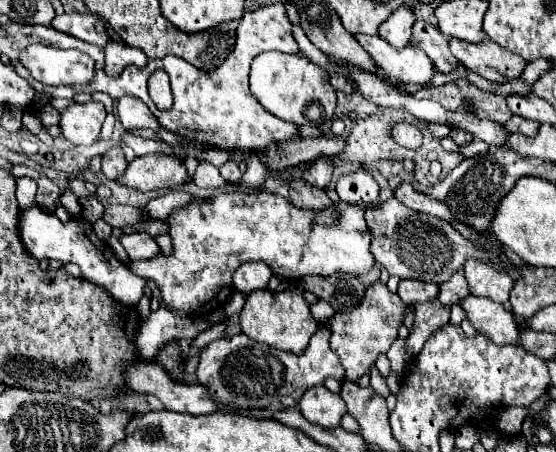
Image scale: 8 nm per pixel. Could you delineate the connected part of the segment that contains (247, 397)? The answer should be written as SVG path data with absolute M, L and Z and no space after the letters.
M320 328L314 336L310 346L302 354L292 354L284 350L270 348L266 344L254 342L246 334L238 334L232 338L218 338L204 346L200 354L200 362L196 368L196 378L204 384L210 396L230 408L230 410L262 410L268 408L272 402L280 400L282 396L292 396L300 400L300 396L312 388L322 384L326 378L344 378L344 368L338 356L328 348L330 332L328 328Z

